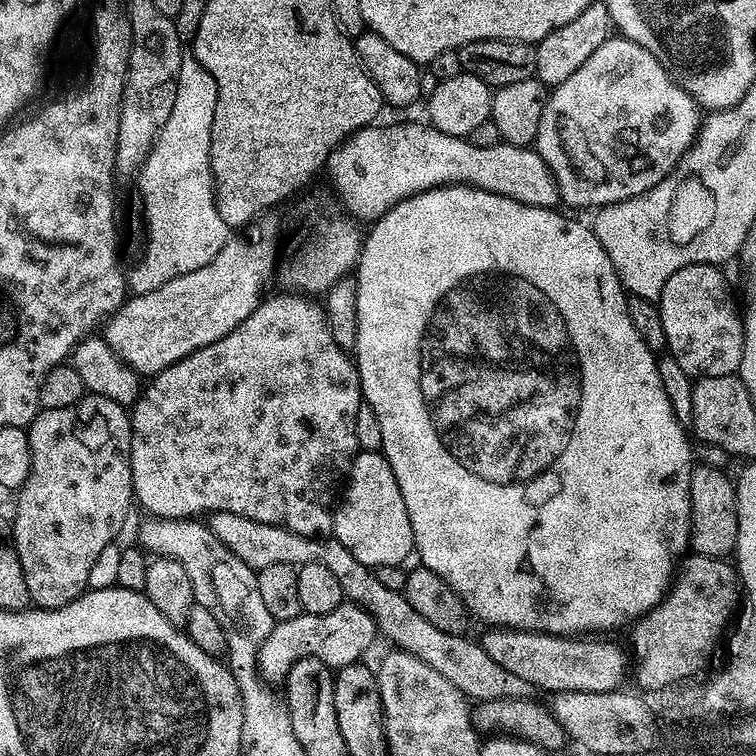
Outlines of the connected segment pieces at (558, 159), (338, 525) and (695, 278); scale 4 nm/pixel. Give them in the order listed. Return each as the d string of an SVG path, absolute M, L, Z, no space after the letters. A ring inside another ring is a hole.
M609 38L606 42L602 42L602 46L598 46L598 50L594 50L594 54L590 54L590 58L586 58L586 62L582 62L582 66L578 66L578 70L574 70L574 74L570 74L570 78L566 78L566 82L557 84L551 89L546 106L542 110L542 122L538 122L534 150L552 171L552 176L556 179L556 186L560 191L561 201L565 205L568 203L572 208L599 210L608 204L617 204L623 200L640 196L651 190L658 182L666 179L675 170L676 163L688 153L701 123L702 116L698 111L698 105L675 84L668 72L648 50L623 38Z
M357 451L342 488L342 499L334 508L331 535L342 542L358 562L373 570L403 565L406 556L414 552L406 502L402 502L398 478L394 478L394 470L390 470L383 451Z
M691 264L674 274L662 286L658 301L662 330L666 330L666 348L691 378L735 376L740 371L744 349L744 322L738 300L728 289L728 280L715 264Z

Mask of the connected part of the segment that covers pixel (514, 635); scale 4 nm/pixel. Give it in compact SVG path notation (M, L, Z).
M497 628L488 630L482 638L487 654L506 671L522 678L539 689L541 693L553 694L562 691L586 691L608 694L624 684L624 675L630 672L630 656L608 638L569 638L549 636L547 632L522 632L518 628Z

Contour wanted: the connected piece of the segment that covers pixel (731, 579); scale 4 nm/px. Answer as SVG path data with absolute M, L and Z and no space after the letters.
M689 555L679 565L674 587L668 595L658 607L635 621L631 629L632 644L636 647L634 676L636 672L637 682L648 692L660 692L679 680L690 679L696 667L715 654L716 643L720 635L721 640L725 635L724 627L731 616L733 619L741 600L738 573L727 559Z

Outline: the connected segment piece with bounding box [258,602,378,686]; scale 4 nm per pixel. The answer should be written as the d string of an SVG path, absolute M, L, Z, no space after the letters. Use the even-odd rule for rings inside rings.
M351 602L338 605L330 610L330 614L301 614L289 620L281 620L273 627L266 642L260 647L258 671L269 685L277 686L276 684L283 685L287 681L288 671L292 669L294 662L307 656L316 656L329 668L339 670L347 664L357 663L363 657L360 655L377 636L375 623L368 611Z

